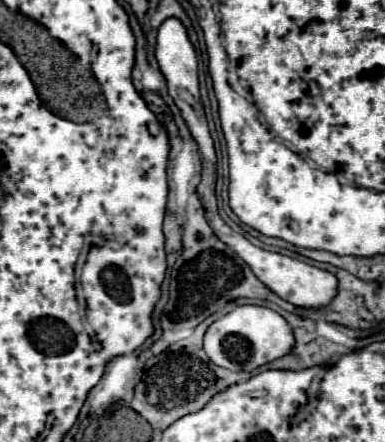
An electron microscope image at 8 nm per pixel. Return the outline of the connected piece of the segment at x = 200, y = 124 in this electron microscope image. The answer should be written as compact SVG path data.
M174 17L170 21L162 23L162 29L158 29L158 39L156 39L156 61L160 65L162 75L168 81L168 93L174 99L174 103L178 105L194 141L198 143L198 151L202 155L202 173L216 173L216 151L214 151L214 143L212 137L208 133L208 123L206 123L206 115L204 115L204 107L200 103L200 91L198 91L198 61L196 61L196 51L192 47L192 43L188 41L186 29L180 21L174 21Z

